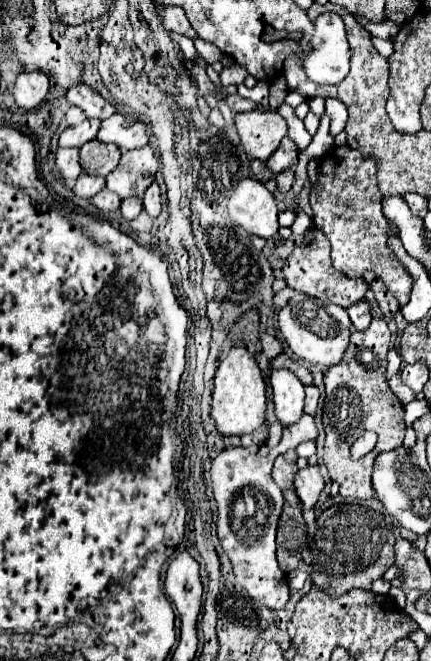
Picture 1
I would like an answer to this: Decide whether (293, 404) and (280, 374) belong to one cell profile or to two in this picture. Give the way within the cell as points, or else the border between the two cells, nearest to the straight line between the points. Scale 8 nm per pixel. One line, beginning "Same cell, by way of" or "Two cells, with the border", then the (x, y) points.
Same cell, by way of (287, 391)

